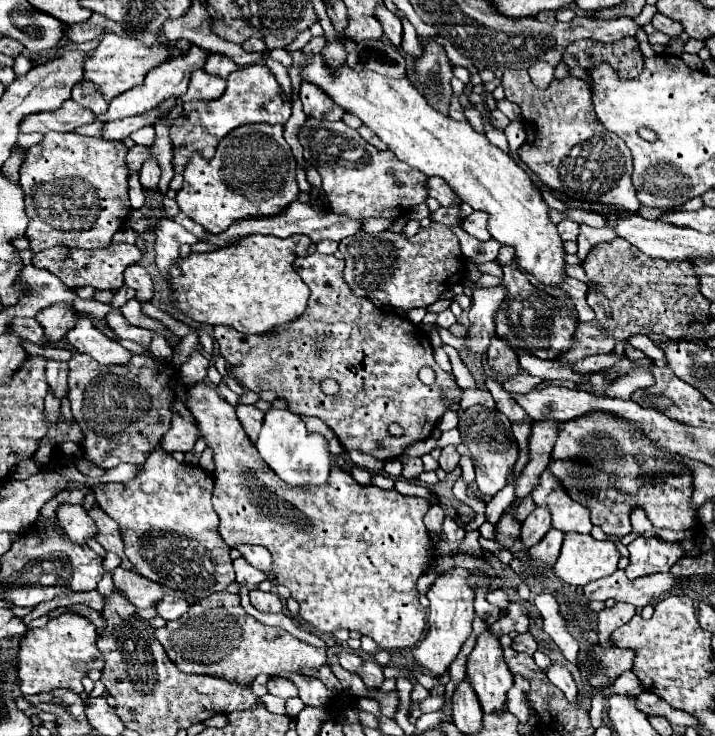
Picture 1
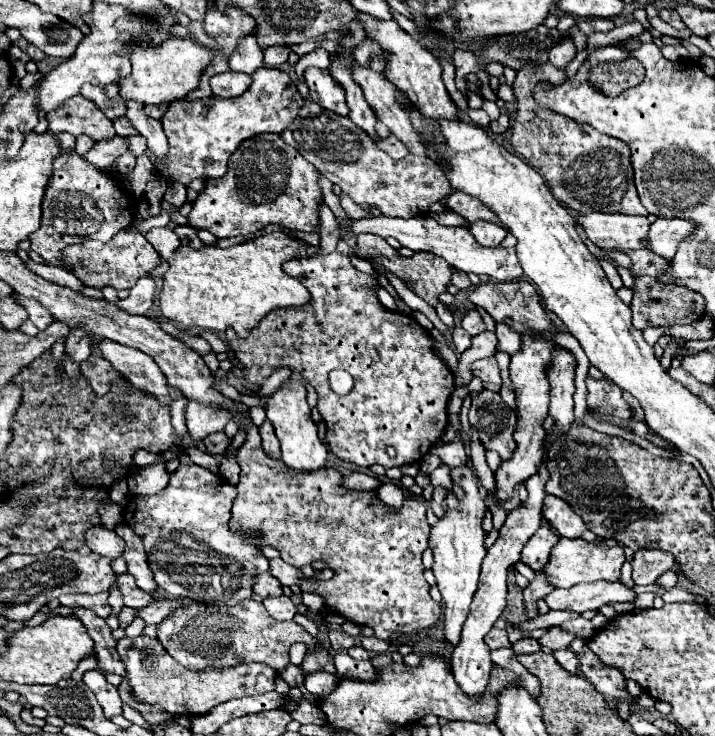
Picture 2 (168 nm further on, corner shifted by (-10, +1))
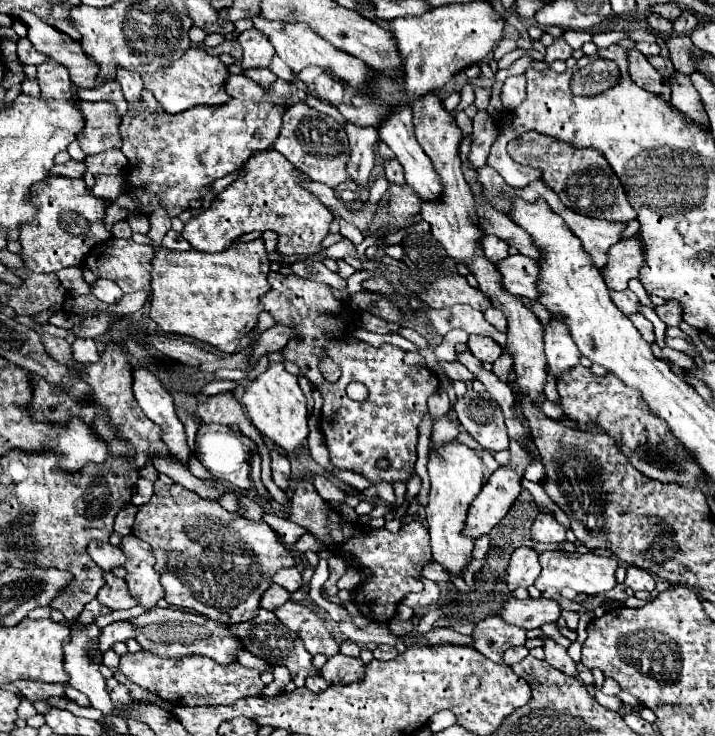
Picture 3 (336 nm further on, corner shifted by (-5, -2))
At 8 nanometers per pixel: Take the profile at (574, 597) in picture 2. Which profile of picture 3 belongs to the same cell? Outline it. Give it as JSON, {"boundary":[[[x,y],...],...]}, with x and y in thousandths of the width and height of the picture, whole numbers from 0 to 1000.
{"boundary":[[[717,811],[709,817],[709,822],[698,833],[698,838],[703,838],[712,849],[723,849],[723,852],[731,852],[734,857],[740,857],[740,855],[757,852],[759,846],[779,844],[785,838],[785,830],[787,827],[776,814],[740,811],[734,817],[726,817]]]}

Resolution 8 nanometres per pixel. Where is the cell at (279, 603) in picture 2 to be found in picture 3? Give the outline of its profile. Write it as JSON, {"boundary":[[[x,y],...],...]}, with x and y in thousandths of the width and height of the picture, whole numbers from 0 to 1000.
{"boundary":[[[401,817],[396,825],[385,827],[382,833],[390,838],[390,844],[404,857],[413,857],[418,863],[418,868],[424,871],[427,882],[435,890],[452,887],[452,890],[463,893],[463,890],[474,887],[474,876],[466,868],[466,863],[460,860],[455,844],[443,833],[438,833],[432,825]]]}

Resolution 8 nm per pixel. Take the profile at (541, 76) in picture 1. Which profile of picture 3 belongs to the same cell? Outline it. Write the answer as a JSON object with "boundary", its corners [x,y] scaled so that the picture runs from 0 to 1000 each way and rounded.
{"boundary":[[[779,53],[773,61],[765,64],[762,83],[765,83],[765,86],[773,86],[773,83],[793,83],[799,75],[801,75],[801,67],[799,67],[787,53]]]}

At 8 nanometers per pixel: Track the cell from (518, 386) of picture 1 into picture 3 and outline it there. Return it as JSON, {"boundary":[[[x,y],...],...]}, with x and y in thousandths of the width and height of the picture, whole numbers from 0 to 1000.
{"boundary":[[[938,406],[938,409],[930,409],[930,417],[933,417],[933,423],[924,423],[919,428],[924,431],[924,436],[933,444],[947,444],[955,436],[955,414],[944,412],[944,406]]]}

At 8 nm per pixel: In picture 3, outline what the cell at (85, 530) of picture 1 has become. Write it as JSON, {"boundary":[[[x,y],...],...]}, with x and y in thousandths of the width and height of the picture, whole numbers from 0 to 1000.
{"boundary":[[[127,735],[122,743],[127,760],[144,773],[144,776],[155,776],[158,770],[169,770],[175,765],[175,754],[166,743],[152,740],[152,738],[138,738],[138,735]]]}

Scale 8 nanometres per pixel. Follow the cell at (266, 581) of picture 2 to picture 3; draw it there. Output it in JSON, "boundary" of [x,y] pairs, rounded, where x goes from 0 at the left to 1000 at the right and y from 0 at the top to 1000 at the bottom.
{"boundary":[[[379,792],[379,798],[368,806],[365,825],[368,825],[368,827],[382,830],[382,827],[393,825],[393,822],[396,822],[396,819],[401,819],[401,817],[404,817],[404,806],[401,806],[401,803],[396,803],[396,798],[390,798],[387,792]]]}

